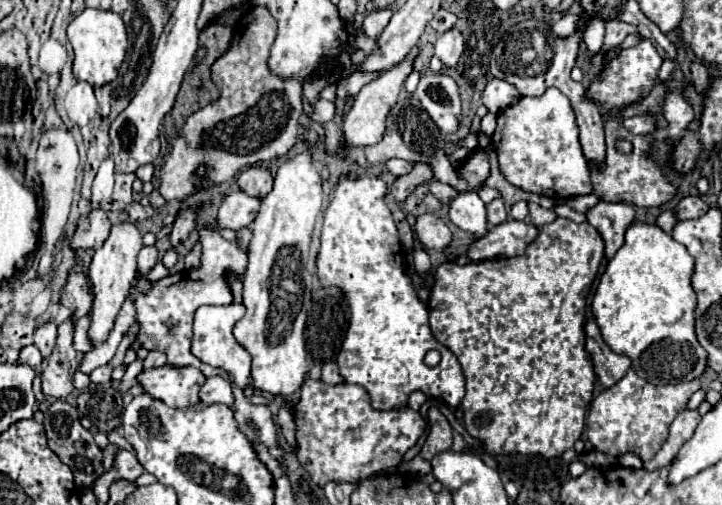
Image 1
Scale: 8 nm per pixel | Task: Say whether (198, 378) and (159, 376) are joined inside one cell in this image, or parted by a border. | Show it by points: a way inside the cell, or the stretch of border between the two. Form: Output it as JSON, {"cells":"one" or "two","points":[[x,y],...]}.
{"cells":"one","points":[[196,376],[181,391],[165,382]]}

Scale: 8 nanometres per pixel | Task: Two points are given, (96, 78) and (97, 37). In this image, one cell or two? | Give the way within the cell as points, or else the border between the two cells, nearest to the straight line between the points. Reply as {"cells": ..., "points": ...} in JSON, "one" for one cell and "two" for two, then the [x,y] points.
{"cells":"one","points":[[96,57]]}

